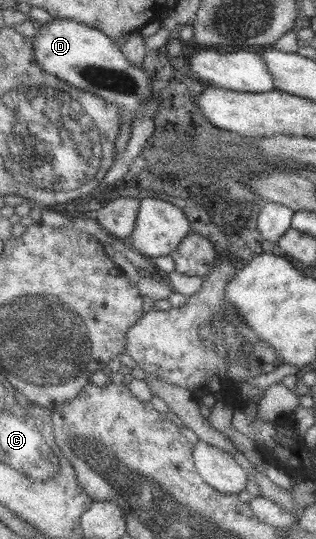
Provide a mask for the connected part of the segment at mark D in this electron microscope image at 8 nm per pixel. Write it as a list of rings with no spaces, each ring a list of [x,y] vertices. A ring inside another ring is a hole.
[[[53,18],[48,23],[38,24],[38,34],[32,38],[32,41],[34,41],[34,58],[38,66],[42,67],[44,71],[56,75],[59,79],[76,88],[90,91],[96,96],[102,96],[106,102],[122,108],[124,120],[122,127],[120,127],[120,134],[116,139],[116,154],[114,154],[114,160],[118,160],[118,155],[126,149],[130,140],[134,114],[142,108],[142,104],[146,104],[152,98],[152,84],[150,82],[152,82],[153,77],[144,72],[141,66],[130,63],[126,59],[126,55],[120,51],[120,45],[116,41],[107,37],[97,28],[92,28],[90,25],[82,24],[76,20]]]

